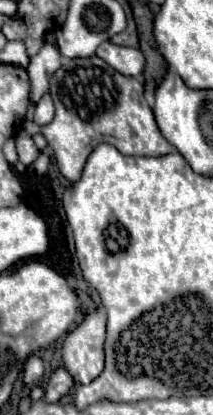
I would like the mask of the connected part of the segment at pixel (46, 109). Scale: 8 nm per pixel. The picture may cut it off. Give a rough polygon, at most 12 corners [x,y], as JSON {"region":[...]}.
{"region":[[49,93],[41,97],[33,121],[47,125],[53,115],[53,101]]}

